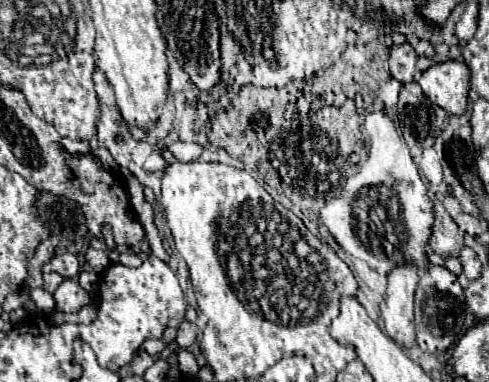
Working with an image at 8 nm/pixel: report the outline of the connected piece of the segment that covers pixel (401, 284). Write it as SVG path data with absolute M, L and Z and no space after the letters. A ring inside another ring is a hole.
M402 265L390 271L384 305L380 305L380 317L384 319L386 333L410 349L416 343L414 333L414 291L418 285L418 269Z

